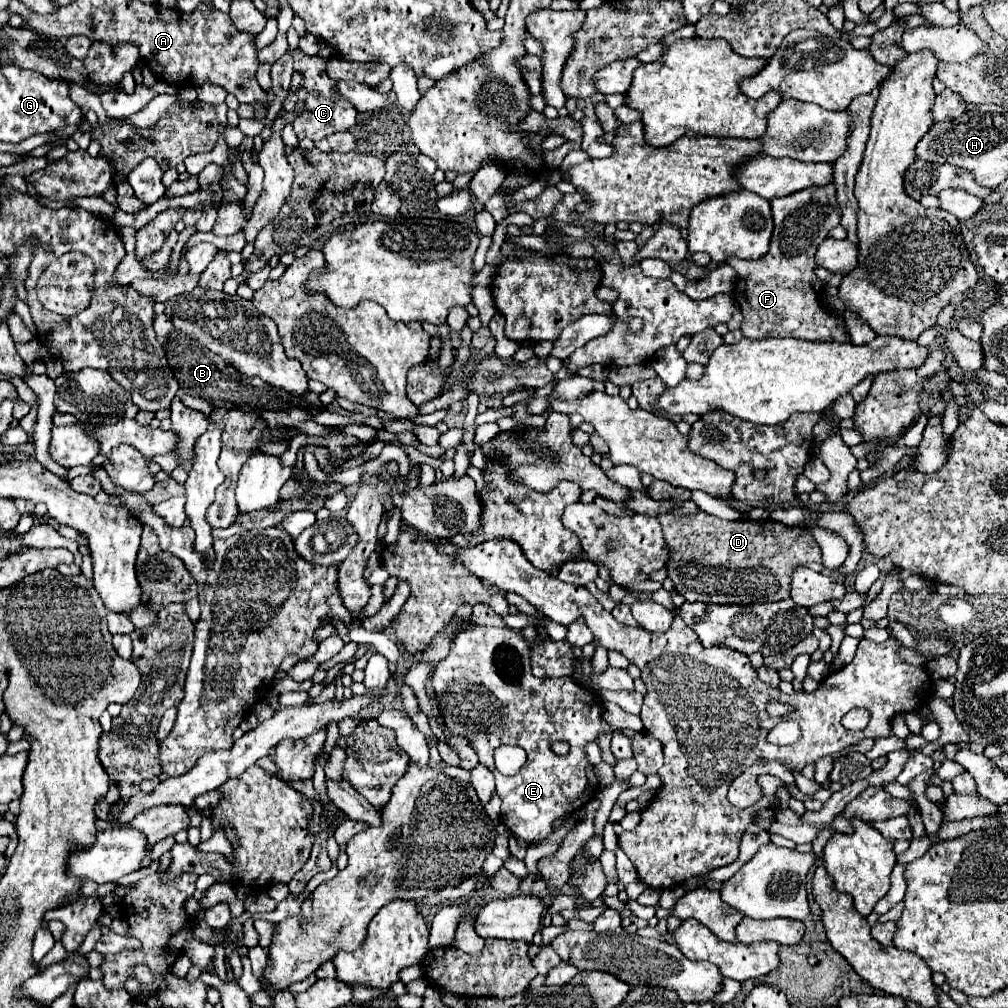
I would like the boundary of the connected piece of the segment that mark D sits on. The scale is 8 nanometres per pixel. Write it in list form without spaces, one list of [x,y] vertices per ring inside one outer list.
[[[671,510],[659,514],[663,536],[671,548],[671,560],[667,560],[667,574],[675,584],[675,590],[687,602],[713,602],[713,604],[755,604],[755,602],[777,602],[789,598],[791,574],[797,566],[809,566],[821,572],[823,558],[821,548],[807,528],[787,528],[773,520],[719,520],[705,512],[691,514],[685,518],[673,518]]]

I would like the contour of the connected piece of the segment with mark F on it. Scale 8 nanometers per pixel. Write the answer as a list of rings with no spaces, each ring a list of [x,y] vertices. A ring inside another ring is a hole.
[[[835,184],[805,188],[771,200],[775,230],[769,252],[761,260],[727,260],[739,274],[733,298],[743,312],[741,332],[747,338],[803,338],[849,342],[841,320],[823,302],[823,282],[815,274],[817,246],[839,224]]]

